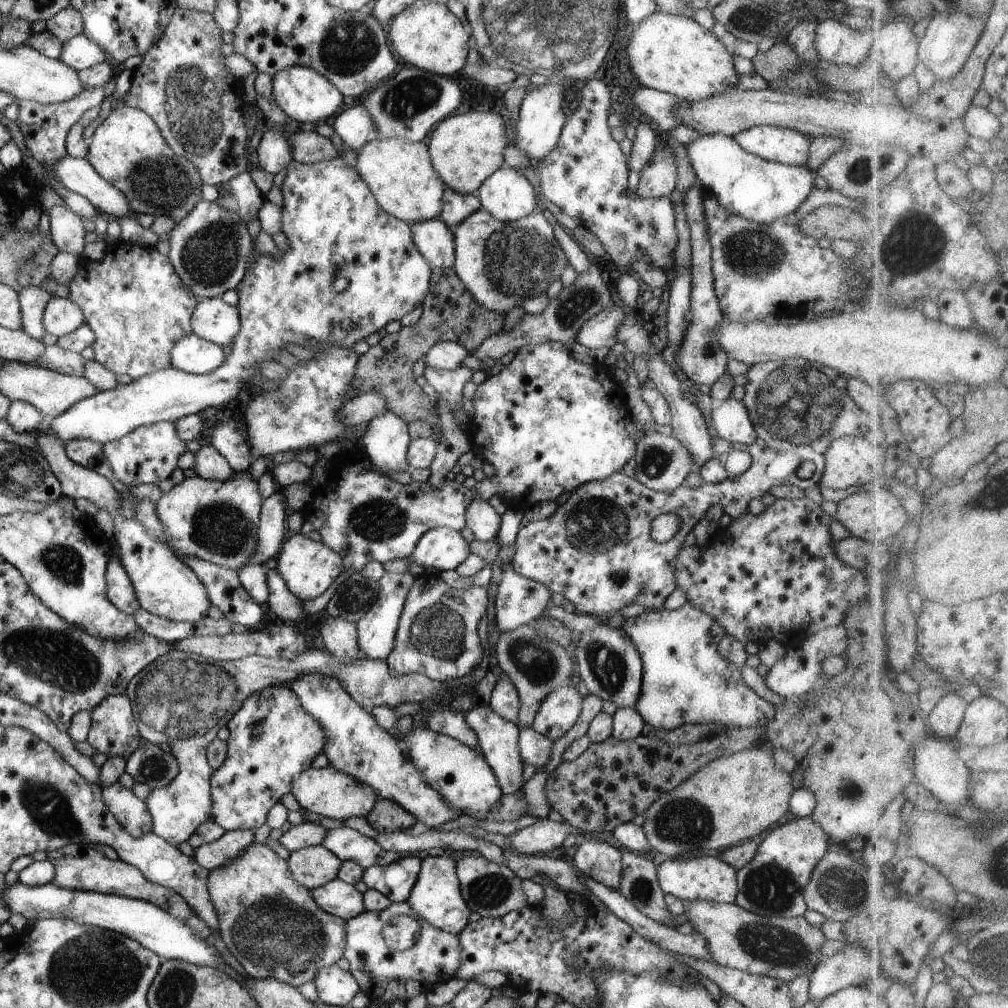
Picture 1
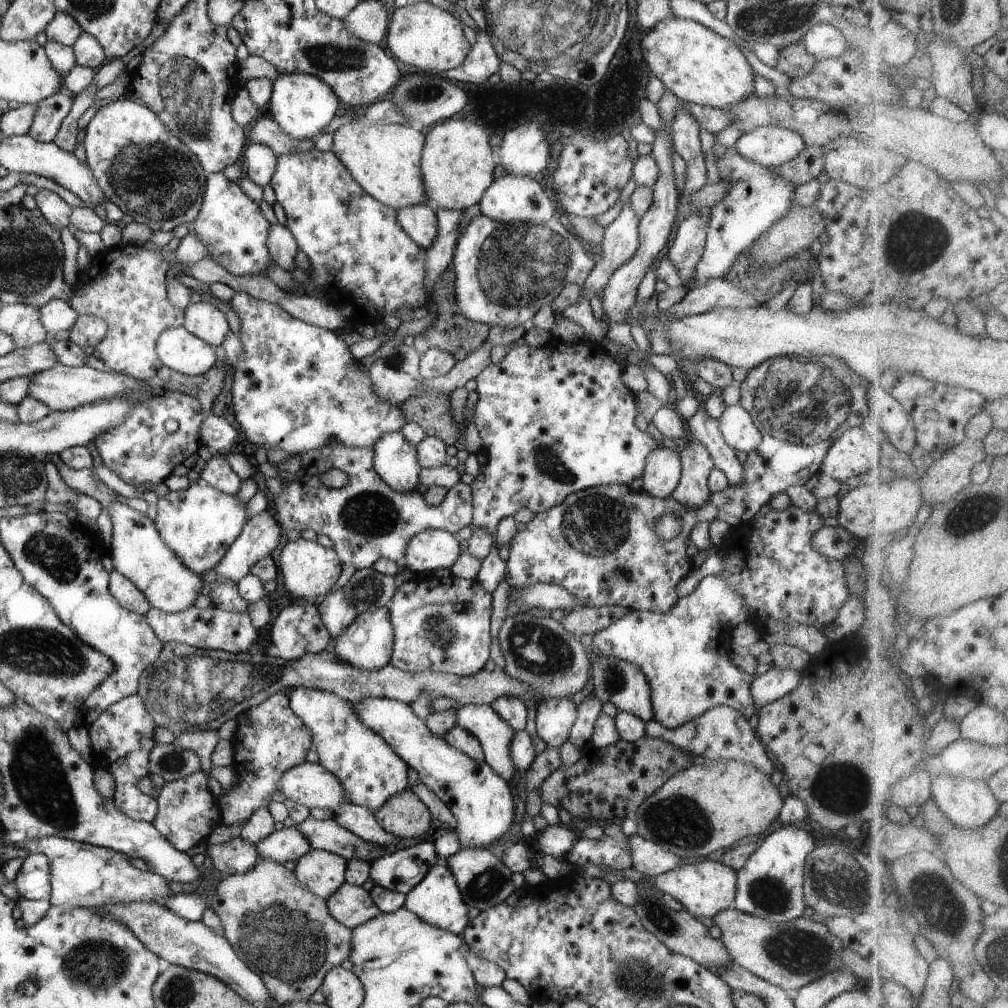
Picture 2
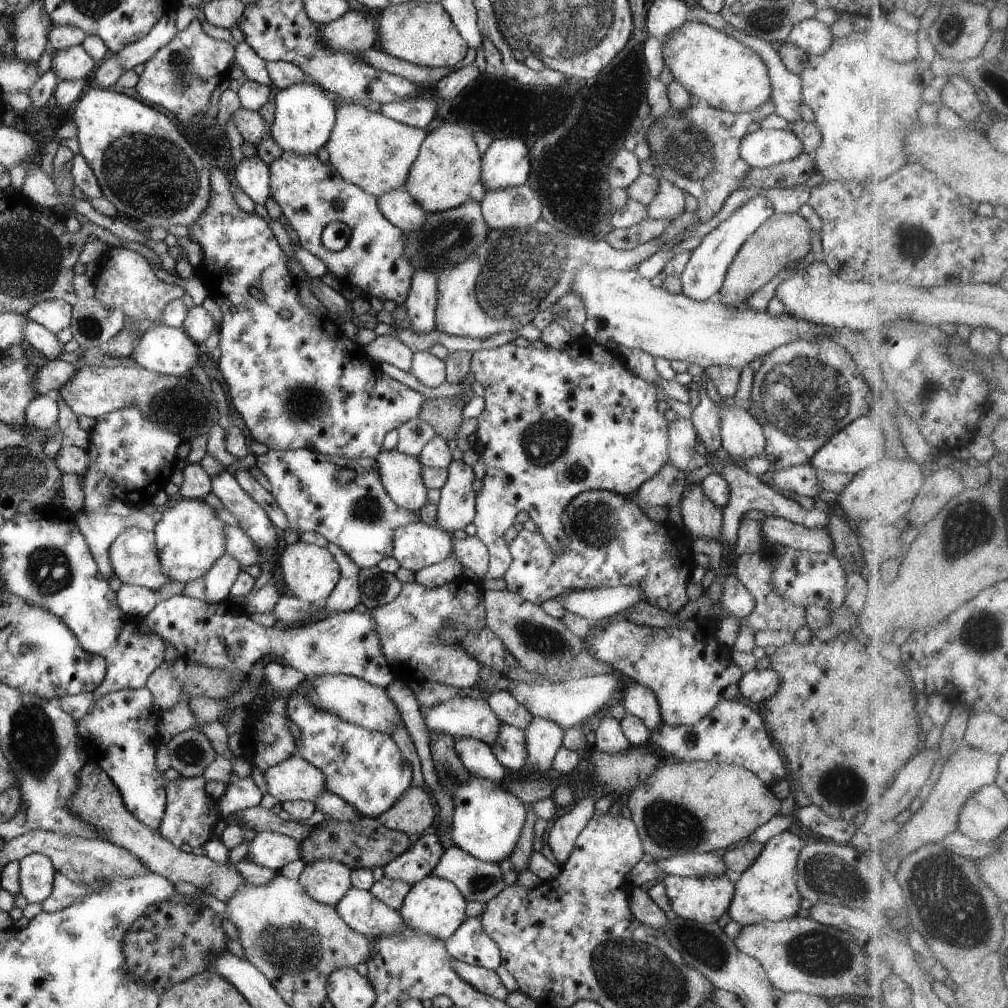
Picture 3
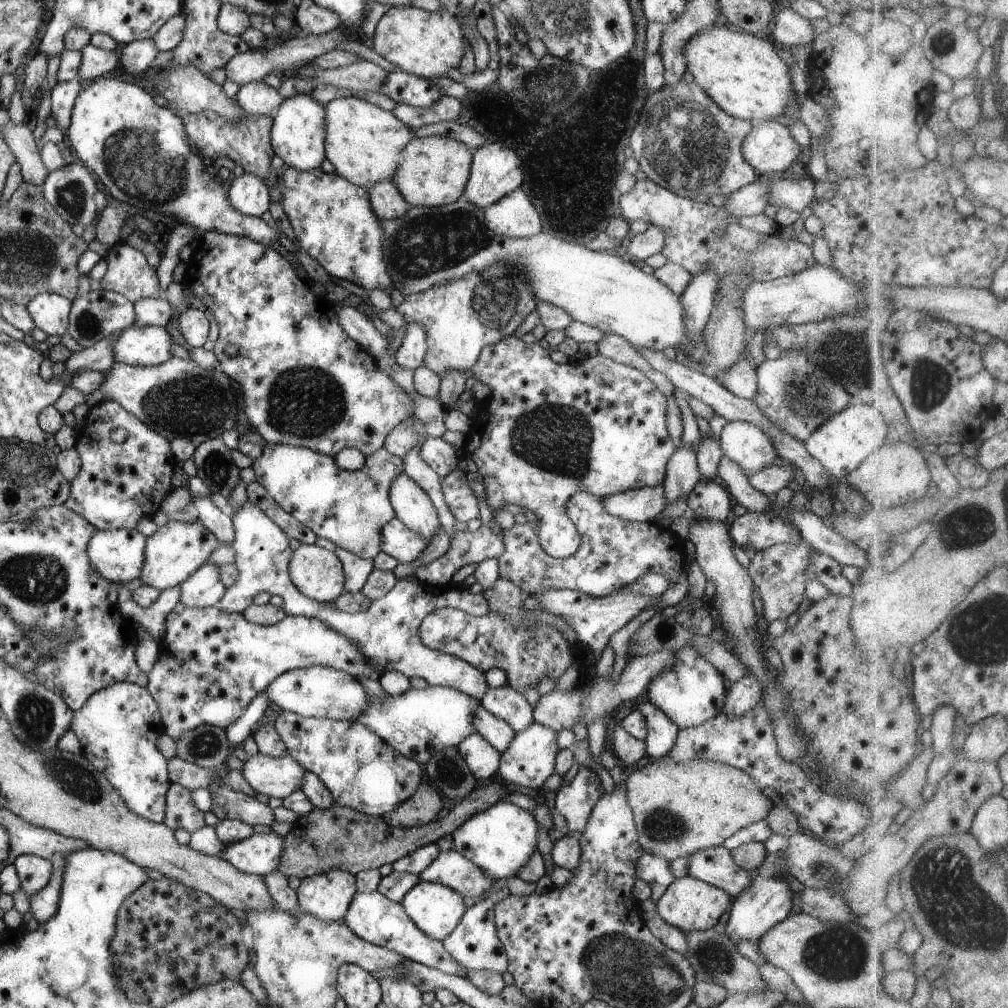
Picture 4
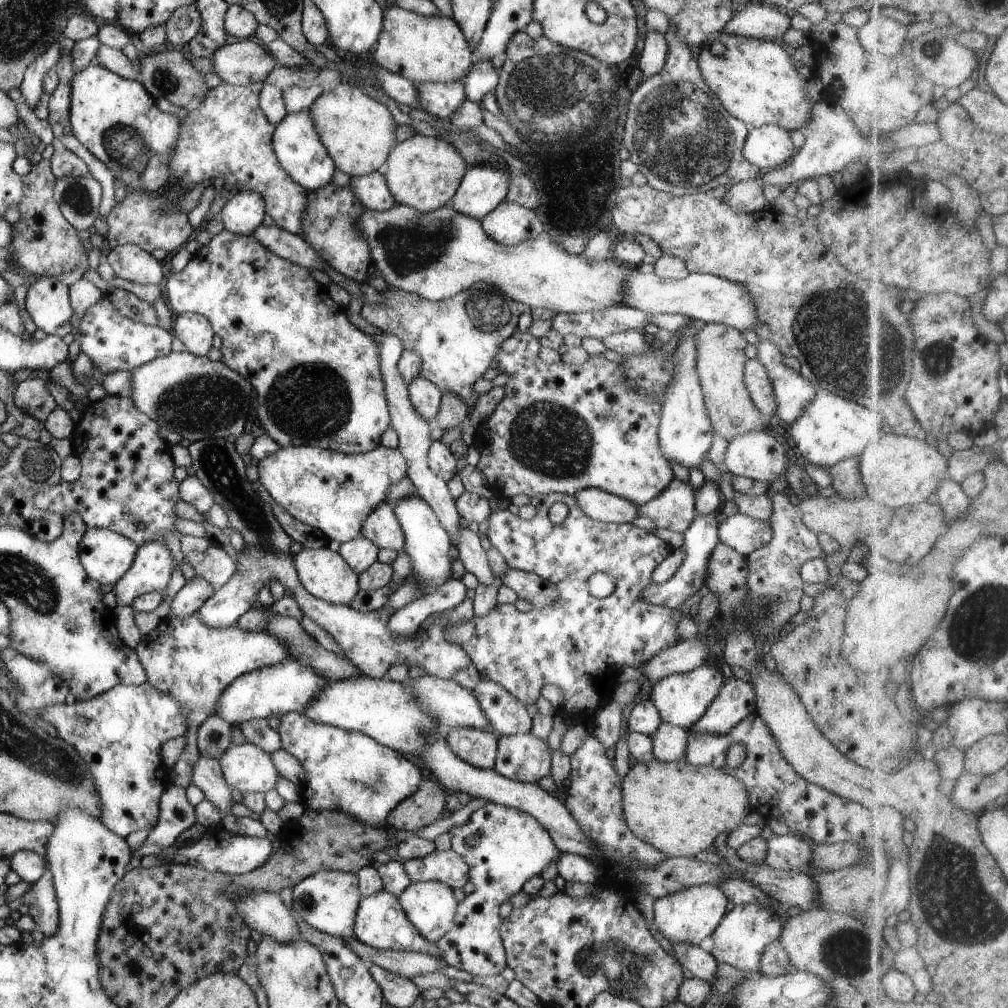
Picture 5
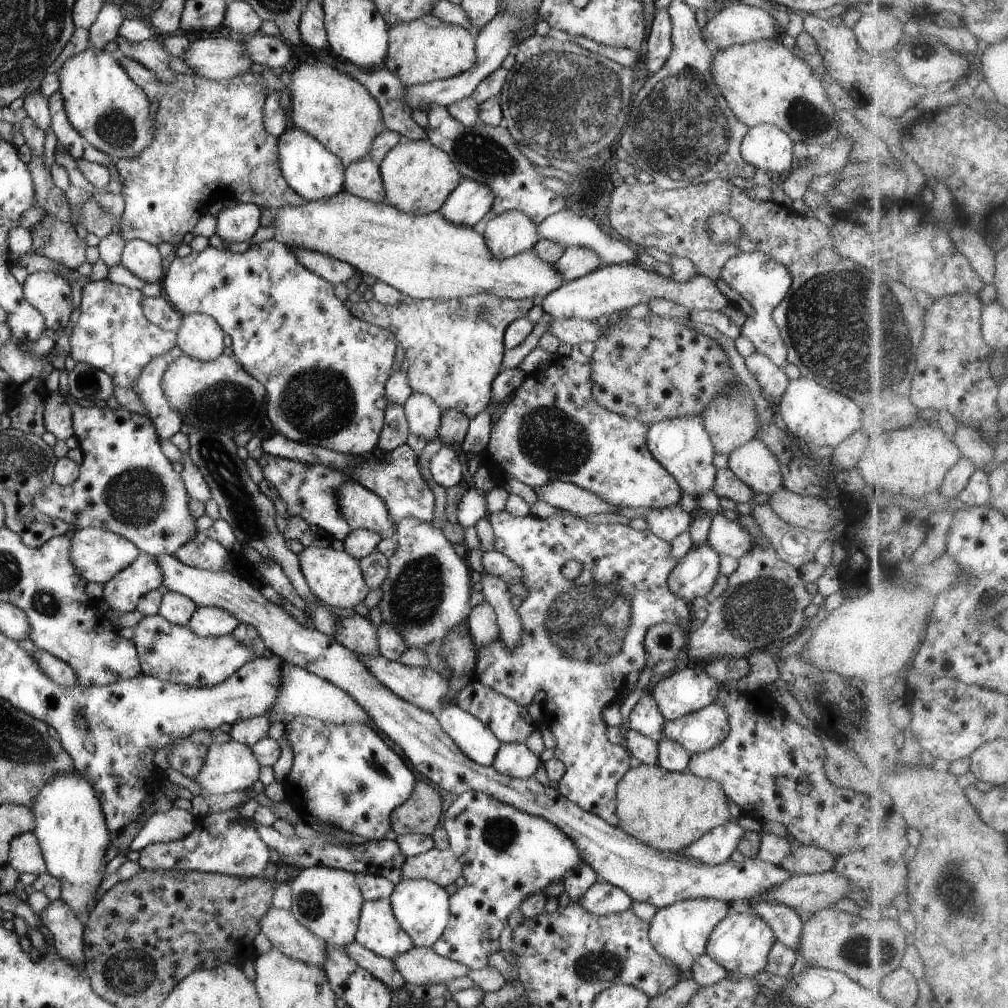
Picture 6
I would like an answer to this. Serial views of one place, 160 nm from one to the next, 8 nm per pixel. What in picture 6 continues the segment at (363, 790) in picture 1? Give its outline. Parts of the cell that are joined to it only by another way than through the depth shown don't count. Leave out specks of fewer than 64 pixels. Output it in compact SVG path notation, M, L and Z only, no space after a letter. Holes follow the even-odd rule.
M231 738L230 741L208 746L204 764L195 781L200 784L204 796L248 791L251 787L259 786L260 767L251 746Z

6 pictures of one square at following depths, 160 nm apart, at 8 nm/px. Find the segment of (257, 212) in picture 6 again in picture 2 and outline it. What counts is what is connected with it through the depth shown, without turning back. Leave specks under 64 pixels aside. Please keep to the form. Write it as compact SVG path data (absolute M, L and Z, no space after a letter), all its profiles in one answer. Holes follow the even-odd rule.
M249 143L245 146L243 170L262 188L269 184L277 167L277 154L265 144Z

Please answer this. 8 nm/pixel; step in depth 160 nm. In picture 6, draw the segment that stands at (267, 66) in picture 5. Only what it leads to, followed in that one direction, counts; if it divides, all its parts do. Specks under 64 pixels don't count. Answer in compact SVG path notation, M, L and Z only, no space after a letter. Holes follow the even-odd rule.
M221 37L190 43L184 61L198 76L214 80L230 80L246 74L255 63L243 42Z

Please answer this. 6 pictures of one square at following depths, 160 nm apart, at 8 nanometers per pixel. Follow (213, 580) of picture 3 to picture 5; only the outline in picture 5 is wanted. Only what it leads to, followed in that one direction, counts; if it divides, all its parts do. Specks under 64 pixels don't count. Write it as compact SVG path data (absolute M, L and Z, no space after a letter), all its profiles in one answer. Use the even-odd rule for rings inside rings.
M195 575L187 580L174 596L170 607L170 616L186 618L198 612L199 608L216 592L215 588L203 576Z

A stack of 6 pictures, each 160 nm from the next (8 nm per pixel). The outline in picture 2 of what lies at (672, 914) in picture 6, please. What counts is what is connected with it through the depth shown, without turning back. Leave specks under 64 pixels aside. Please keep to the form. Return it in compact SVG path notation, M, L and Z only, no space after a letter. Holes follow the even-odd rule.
M701 860L698 864L680 865L662 874L652 876L649 883L675 898L693 917L712 918L720 911L732 907L736 898L737 872L720 860Z

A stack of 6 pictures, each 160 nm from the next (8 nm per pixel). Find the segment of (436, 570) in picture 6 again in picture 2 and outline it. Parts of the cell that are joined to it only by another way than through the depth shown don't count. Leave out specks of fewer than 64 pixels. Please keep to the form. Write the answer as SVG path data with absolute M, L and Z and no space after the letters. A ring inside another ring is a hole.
M401 431L383 434L376 440L372 450L374 451L374 470L388 486L391 486L395 491L401 493L416 489L421 469L417 457L417 448L415 444L408 442L404 438Z

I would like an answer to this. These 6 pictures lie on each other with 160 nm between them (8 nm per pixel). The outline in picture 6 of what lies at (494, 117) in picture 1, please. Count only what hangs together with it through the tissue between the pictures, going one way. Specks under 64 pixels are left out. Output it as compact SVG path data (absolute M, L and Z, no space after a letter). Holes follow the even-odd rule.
M428 139L401 140L385 154L379 164L379 171L385 188L385 203L402 212L415 215L439 211L462 178L452 157Z

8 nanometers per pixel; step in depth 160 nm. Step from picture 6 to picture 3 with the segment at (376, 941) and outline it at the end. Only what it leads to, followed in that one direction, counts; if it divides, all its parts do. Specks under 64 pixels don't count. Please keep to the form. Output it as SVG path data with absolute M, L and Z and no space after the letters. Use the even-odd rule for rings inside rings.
M351 886L336 904L340 918L356 932L373 938L399 935L408 927L398 911L372 896L370 891ZM451 958L455 971L471 984L478 992L494 997L499 1001L505 1001L510 994L506 987L502 985L500 977L496 971L489 971L482 967L467 965L466 963L456 961Z

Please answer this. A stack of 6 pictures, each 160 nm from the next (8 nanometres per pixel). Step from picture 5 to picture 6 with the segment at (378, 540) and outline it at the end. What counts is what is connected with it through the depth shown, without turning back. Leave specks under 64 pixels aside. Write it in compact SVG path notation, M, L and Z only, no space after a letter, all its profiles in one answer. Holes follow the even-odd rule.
M360 483L341 485L337 492L338 504L351 530L366 529L383 539L394 537L394 522L384 501Z

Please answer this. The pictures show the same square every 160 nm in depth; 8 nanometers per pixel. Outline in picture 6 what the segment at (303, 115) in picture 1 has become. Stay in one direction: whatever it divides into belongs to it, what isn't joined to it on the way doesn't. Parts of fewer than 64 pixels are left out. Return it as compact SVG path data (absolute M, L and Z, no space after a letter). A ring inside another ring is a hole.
M294 126L278 138L279 165L288 186L307 201L330 198L343 191L345 166L319 140Z

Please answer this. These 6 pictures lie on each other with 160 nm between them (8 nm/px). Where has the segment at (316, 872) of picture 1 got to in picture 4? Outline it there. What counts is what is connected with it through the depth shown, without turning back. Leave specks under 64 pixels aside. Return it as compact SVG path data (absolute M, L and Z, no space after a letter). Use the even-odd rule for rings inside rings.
M342 869L303 878L296 888L299 907L325 921L342 921L357 892L355 875Z

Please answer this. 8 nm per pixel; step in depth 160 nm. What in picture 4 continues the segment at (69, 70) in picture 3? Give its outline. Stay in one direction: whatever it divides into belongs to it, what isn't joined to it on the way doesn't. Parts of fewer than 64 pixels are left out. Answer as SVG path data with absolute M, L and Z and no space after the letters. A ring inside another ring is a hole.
M90 44L84 46L80 52L81 61L78 74L82 84L104 76L120 75L123 77L119 73L121 67L118 53L106 52Z

